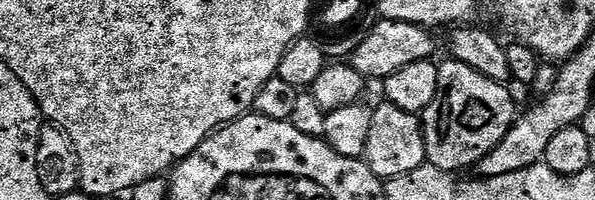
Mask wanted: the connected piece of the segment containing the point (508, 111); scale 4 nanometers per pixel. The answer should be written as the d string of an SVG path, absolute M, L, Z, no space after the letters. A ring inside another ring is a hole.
M458 59L438 63L438 95L424 113L426 158L441 171L462 173L465 167L477 168L478 162L508 133L514 124L516 110L510 87L492 81Z

